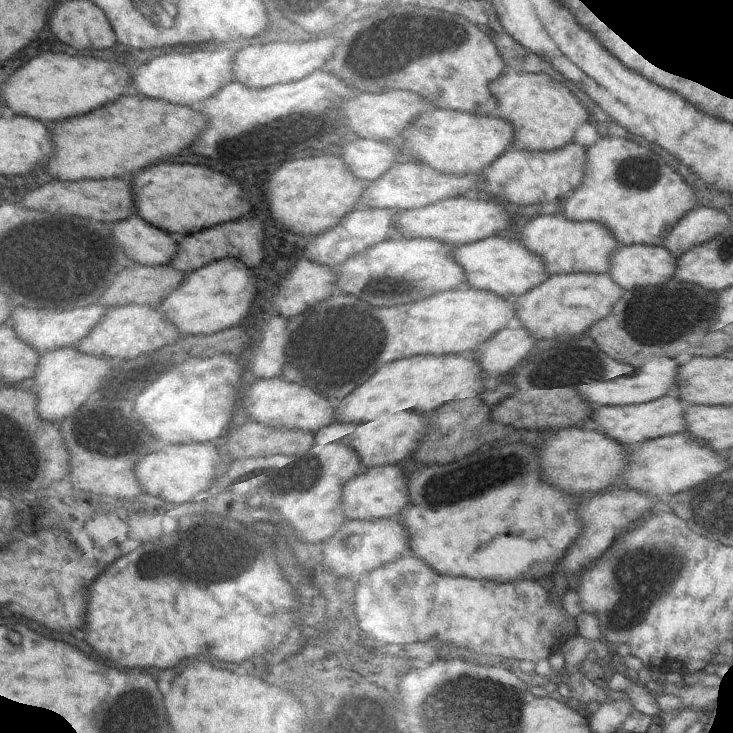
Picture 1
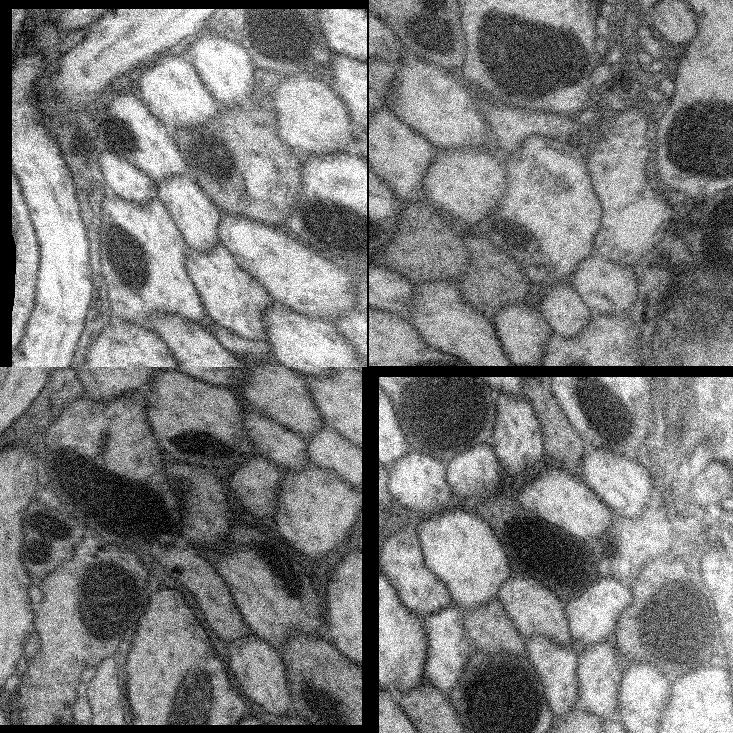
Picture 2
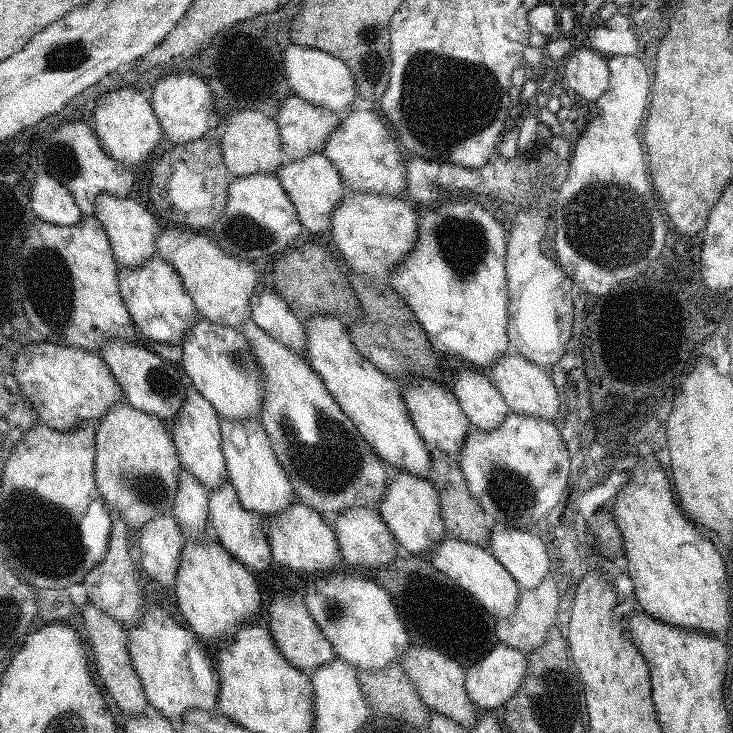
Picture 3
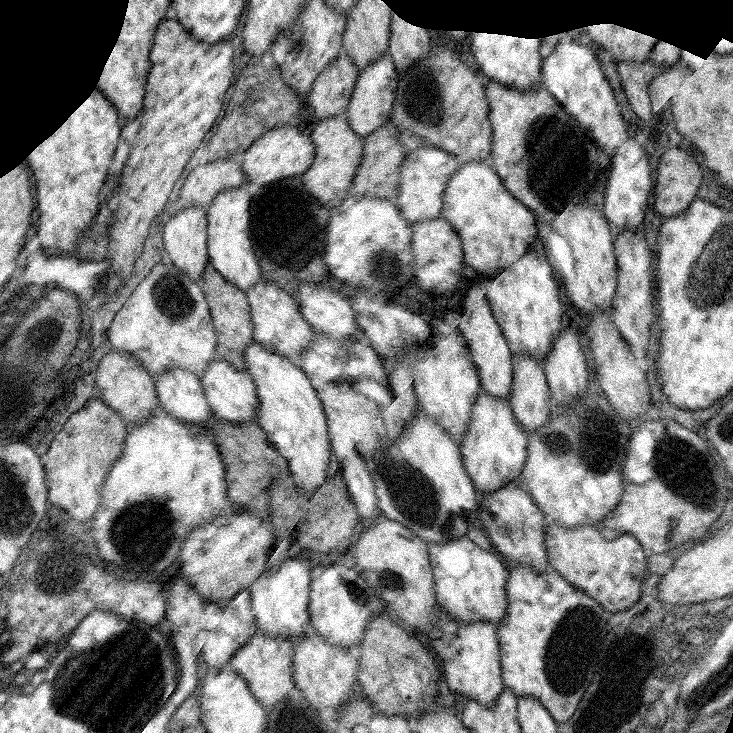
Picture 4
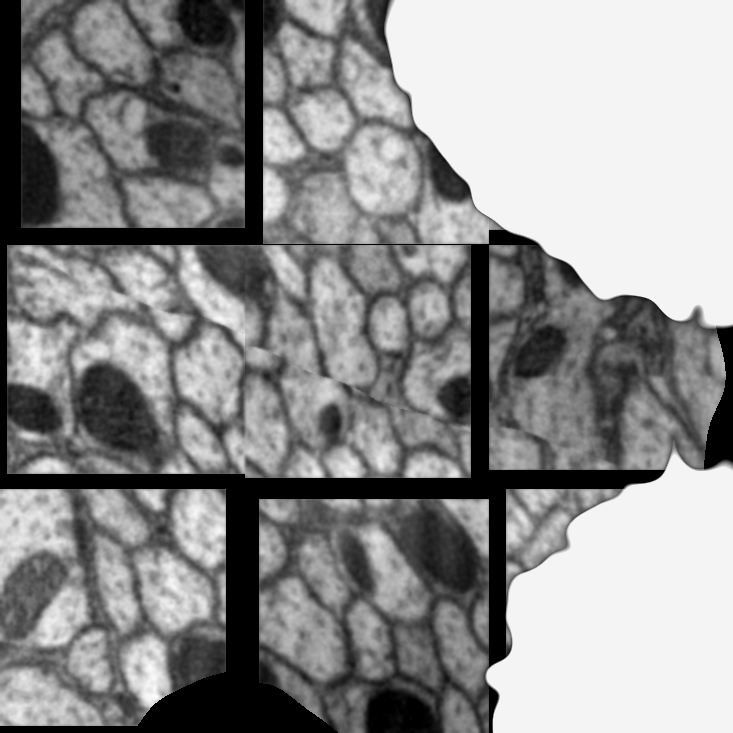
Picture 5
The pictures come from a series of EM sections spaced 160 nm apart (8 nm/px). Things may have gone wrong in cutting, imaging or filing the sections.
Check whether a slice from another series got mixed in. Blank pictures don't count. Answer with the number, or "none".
none

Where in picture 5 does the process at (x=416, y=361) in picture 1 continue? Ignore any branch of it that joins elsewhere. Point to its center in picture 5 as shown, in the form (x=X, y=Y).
(x=339, y=311)

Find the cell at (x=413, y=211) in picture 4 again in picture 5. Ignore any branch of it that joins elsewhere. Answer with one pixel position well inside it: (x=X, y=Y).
(x=372, y=648)

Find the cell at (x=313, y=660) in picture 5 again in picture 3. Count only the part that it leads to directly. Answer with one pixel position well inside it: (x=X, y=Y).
(x=259, y=691)

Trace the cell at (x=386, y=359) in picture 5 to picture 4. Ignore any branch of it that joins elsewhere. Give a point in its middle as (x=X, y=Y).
(x=228, y=303)

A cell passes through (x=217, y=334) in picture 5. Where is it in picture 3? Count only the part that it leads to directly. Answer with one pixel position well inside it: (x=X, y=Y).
(x=198, y=435)

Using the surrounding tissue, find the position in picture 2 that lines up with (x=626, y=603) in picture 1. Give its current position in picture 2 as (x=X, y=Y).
(x=553, y=53)

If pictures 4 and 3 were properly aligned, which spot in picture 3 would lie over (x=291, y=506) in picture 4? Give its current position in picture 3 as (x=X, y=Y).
(x=351, y=321)

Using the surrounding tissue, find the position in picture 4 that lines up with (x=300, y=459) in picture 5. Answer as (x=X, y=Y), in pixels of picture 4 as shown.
(x=367, y=317)

